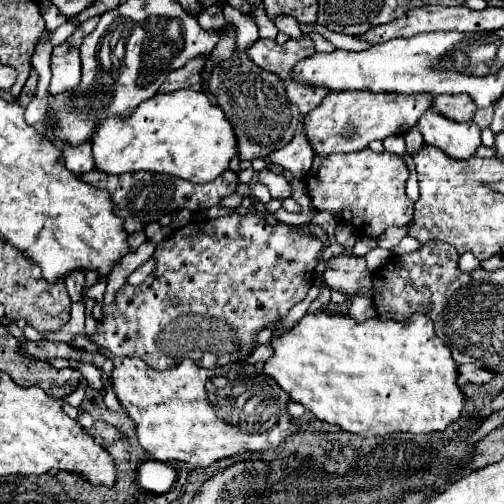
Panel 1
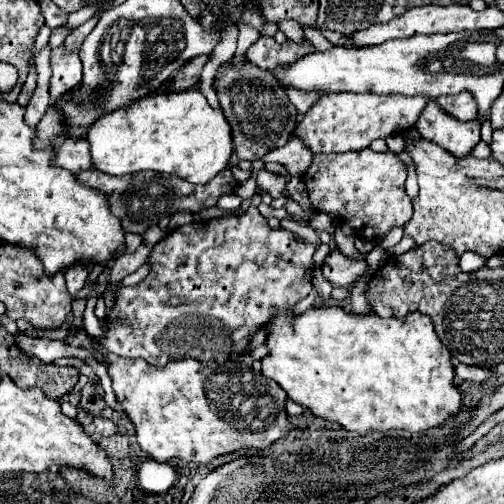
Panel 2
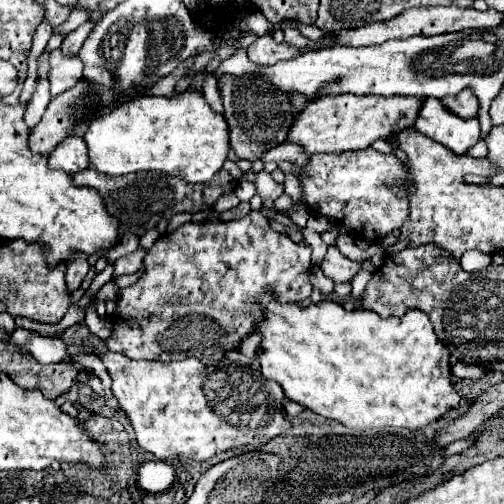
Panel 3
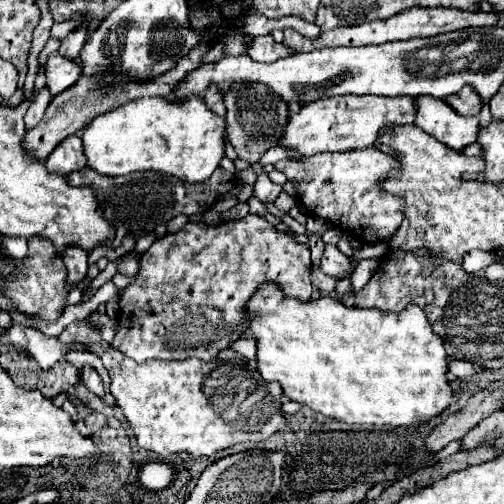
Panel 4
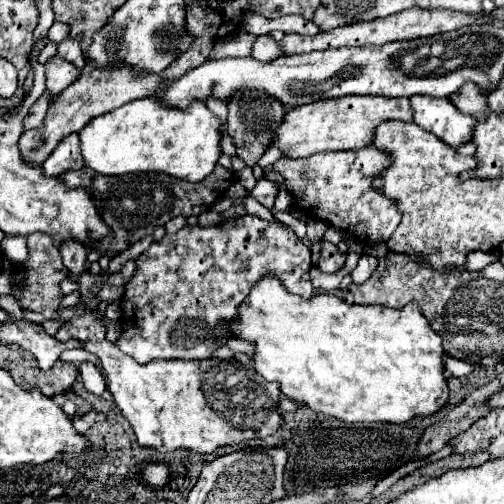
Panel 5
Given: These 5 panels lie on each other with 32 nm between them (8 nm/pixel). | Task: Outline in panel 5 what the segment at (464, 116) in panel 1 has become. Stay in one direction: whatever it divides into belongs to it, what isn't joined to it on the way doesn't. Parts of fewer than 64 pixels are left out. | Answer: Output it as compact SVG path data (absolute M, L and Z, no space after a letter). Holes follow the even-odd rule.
M466 82L456 94L452 94L448 100L452 100L452 104L464 112L464 114L470 114L470 116L480 116L484 112L484 108L488 106L486 102L486 96L478 90L476 84L472 82Z

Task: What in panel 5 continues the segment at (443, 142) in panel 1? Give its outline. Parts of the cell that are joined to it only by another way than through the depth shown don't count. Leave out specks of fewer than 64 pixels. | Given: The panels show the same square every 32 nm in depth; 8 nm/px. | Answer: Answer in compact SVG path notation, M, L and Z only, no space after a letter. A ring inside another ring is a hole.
M412 96L414 124L438 136L444 144L458 148L472 140L472 128L476 118L458 112L448 98Z

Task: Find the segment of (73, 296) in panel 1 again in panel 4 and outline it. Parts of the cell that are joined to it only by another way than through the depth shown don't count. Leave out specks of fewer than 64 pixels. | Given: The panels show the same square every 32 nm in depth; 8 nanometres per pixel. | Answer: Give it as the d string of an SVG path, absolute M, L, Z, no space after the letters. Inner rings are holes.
M68 248L68 252L64 252L64 264L68 268L68 278L66 282L76 286L84 280L86 272L88 272L88 252L80 250L80 248Z

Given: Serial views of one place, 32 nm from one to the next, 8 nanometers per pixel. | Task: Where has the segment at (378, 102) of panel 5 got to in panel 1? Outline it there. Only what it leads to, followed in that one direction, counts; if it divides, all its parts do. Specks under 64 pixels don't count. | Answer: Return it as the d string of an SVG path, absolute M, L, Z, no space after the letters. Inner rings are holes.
M330 92L324 102L308 112L304 130L316 154L364 150L372 140L384 140L392 134L406 134L430 108L434 96L424 92L400 96L396 92Z

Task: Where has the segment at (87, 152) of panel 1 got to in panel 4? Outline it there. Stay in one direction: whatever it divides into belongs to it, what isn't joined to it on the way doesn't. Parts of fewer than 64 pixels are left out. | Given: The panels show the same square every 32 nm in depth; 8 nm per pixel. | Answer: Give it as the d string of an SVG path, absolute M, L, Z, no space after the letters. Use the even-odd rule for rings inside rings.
M72 134L64 142L56 146L56 150L48 156L46 168L48 172L76 172L86 166L86 156L84 156L84 146L80 136Z

